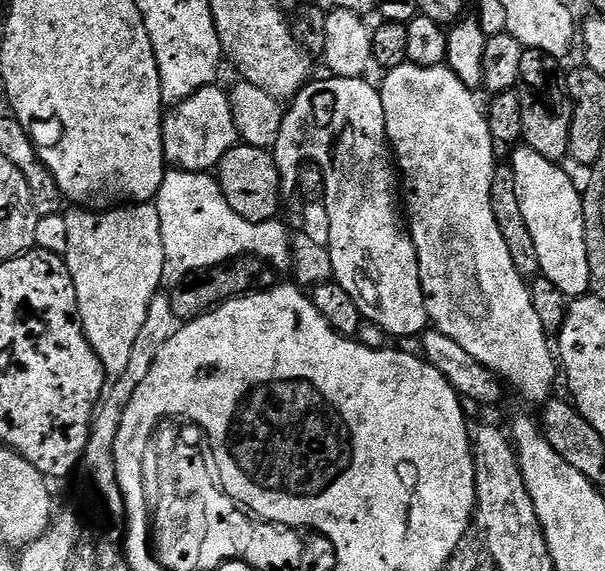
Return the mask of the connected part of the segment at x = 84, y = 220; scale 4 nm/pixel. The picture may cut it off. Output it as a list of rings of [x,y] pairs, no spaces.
[[[150,202],[118,206],[112,210],[69,211],[64,213],[67,250],[63,259],[71,274],[73,294],[77,297],[77,315],[87,342],[95,350],[99,362],[103,362],[106,377],[116,378],[127,370],[127,361],[131,359],[131,349],[147,318],[147,310],[163,288],[165,251],[157,205]]]

